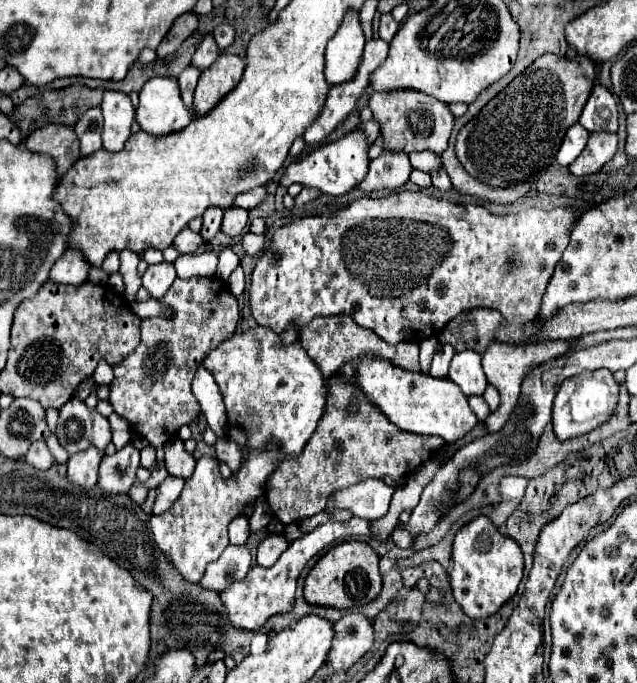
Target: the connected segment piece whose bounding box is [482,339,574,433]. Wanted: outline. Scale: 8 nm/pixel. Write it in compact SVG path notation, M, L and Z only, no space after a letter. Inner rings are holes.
M572 339L568 341L554 341L554 343L536 343L536 345L520 345L520 347L512 347L512 345L500 345L498 341L492 341L486 349L486 353L482 355L482 367L484 367L484 373L486 373L486 379L492 387L498 389L500 393L500 407L490 415L486 417L484 421L484 427L488 433L498 433L506 423L508 423L508 417L512 415L514 407L516 407L516 401L520 399L520 385L522 385L522 377L536 365L542 365L544 361L552 359L552 357L558 357L558 355L566 355L570 351L570 347L574 345Z

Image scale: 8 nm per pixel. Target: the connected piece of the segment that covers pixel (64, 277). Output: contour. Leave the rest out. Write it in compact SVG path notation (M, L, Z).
M70 249L68 253L64 253L64 255L52 265L52 269L50 269L50 273L48 273L48 281L80 285L80 283L86 281L88 269L90 269L90 265L82 259L82 255L76 253L76 249Z

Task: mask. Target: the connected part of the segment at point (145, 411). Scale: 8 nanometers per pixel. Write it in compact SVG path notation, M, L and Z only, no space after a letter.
M192 277L192 279L176 279L174 285L168 289L168 293L160 299L172 309L170 317L148 317L142 319L140 331L142 339L140 345L120 363L114 367L114 379L110 383L110 403L114 405L114 411L124 417L134 433L144 435L152 447L166 445L182 425L190 425L192 419L200 415L200 405L190 389L196 367L200 361L208 355L208 351L216 349L216 345L236 331L236 325L240 321L238 301L230 293L228 283L218 277Z

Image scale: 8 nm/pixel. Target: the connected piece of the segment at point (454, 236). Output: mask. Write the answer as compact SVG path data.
M400 191L400 193L392 193L384 199L362 197L362 199L350 203L348 207L344 207L336 213L296 219L296 221L292 221L292 223L274 231L270 243L264 247L262 257L258 259L254 273L252 273L250 313L256 319L258 325L270 327L276 333L282 333L290 325L290 321L294 321L294 323L298 323L298 327L302 327L308 321L312 321L316 315L348 313L360 327L374 331L382 341L386 341L390 345L396 345L400 341L420 343L428 337L434 337L452 317L456 317L464 309L472 309L472 307L494 307L502 313L502 317L506 321L518 319L520 323L528 323L540 311L540 303L542 303L542 295L546 291L546 285L548 285L548 281L554 273L554 267L560 261L560 257L562 257L562 253L564 253L564 249L570 241L570 233L572 233L572 227L574 227L578 217L580 217L580 213L576 213L570 207L558 207L558 209L550 209L550 211L526 207L526 209L520 209L520 211L514 211L514 213L496 215L496 213L488 211L484 205L450 203L450 201L442 201L442 199L436 199L432 195L426 195L422 191Z

